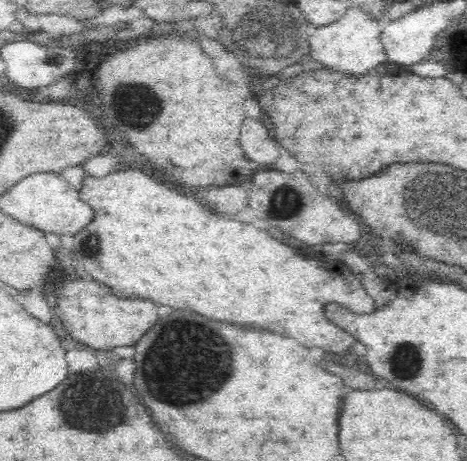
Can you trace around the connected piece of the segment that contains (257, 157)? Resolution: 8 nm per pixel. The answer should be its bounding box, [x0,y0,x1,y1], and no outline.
[240,116,278,164]

